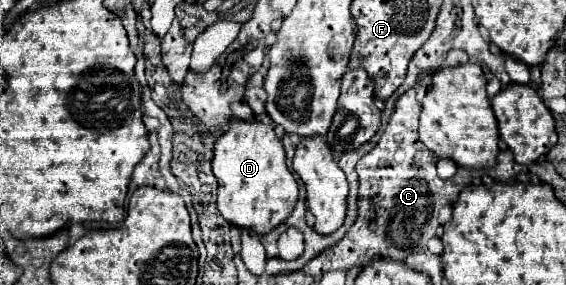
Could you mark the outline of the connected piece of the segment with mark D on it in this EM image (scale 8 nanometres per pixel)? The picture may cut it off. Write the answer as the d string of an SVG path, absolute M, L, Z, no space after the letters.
M233 119L229 123L229 131L223 133L217 143L215 143L215 157L213 157L213 173L217 177L219 183L219 191L217 191L217 209L219 213L235 227L239 229L249 229L255 235L267 235L271 233L275 227L279 227L281 223L285 223L289 219L289 215L295 209L297 203L297 195L299 195L299 187L297 181L293 179L293 175L289 173L287 165L285 165L285 151L281 141L275 137L273 129L269 125L265 125L263 121L239 121Z

